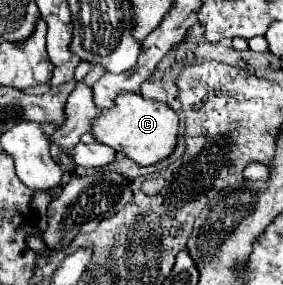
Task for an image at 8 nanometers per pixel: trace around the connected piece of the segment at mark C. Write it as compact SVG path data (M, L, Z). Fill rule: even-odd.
M125 92L117 96L113 108L99 112L99 118L95 120L91 132L99 142L123 152L137 164L151 166L173 154L179 138L179 116L163 102L147 100L141 94Z

